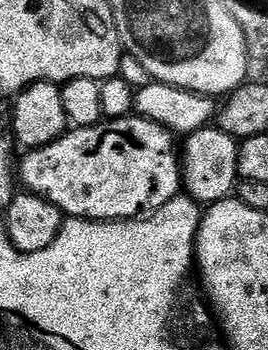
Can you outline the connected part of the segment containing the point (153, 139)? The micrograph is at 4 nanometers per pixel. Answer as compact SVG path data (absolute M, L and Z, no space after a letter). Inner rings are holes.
M136 114L125 115L123 119L106 119L101 123L91 127L74 127L67 130L65 135L61 135L56 141L52 141L43 147L35 147L27 150L26 155L21 156L18 163L18 178L21 186L31 195L39 195L42 199L47 199L52 205L61 209L63 216L74 219L86 219L85 221L125 221L128 219L137 219L145 216L147 213L153 213L163 207L168 201L172 201L183 190L182 165L180 162L180 151L176 146L175 136L171 135L168 129L156 125L156 121L142 119Z

